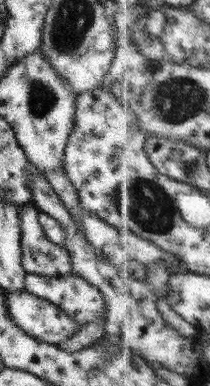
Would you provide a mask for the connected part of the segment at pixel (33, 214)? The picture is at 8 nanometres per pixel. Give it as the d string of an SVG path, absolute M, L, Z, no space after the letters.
M32 202L20 207L22 267L27 274L60 277L72 275L71 255L60 245L51 243L40 227L40 210Z

